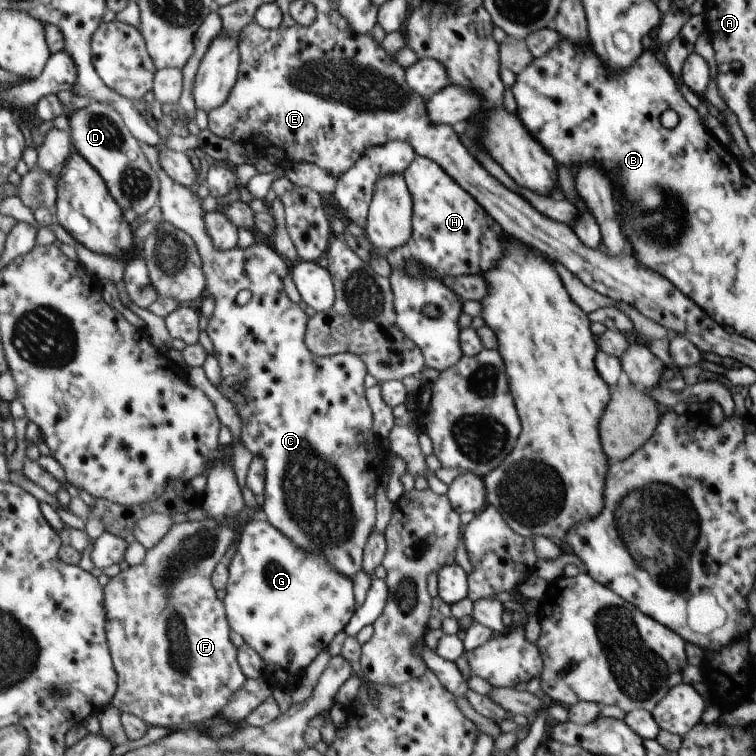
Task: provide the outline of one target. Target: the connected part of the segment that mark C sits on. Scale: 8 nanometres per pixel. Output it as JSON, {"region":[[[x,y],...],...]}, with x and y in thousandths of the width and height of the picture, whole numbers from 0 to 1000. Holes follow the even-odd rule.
{"region":[[[194,189],[189,197],[214,237],[210,271],[217,291],[253,310],[269,337],[270,360],[275,368],[272,392],[280,392],[284,398],[272,438],[291,481],[291,511],[287,515],[310,534],[317,550],[323,590],[333,603],[349,608],[351,647],[344,663],[348,687],[392,717],[392,722],[423,730],[447,759],[466,765],[479,749],[479,728],[492,706],[497,683],[495,653],[503,630],[511,624],[511,607],[503,603],[507,589],[495,571],[495,545],[487,538],[481,522],[485,481],[468,467],[418,470],[405,452],[405,413],[373,384],[370,368],[381,362],[373,339],[349,325],[344,313],[328,328],[312,325],[304,331],[288,331],[275,312],[270,263],[261,258],[261,253],[233,241],[214,222],[214,198]],[[320,384],[331,384],[333,389],[321,405],[312,399],[312,392]]]}

